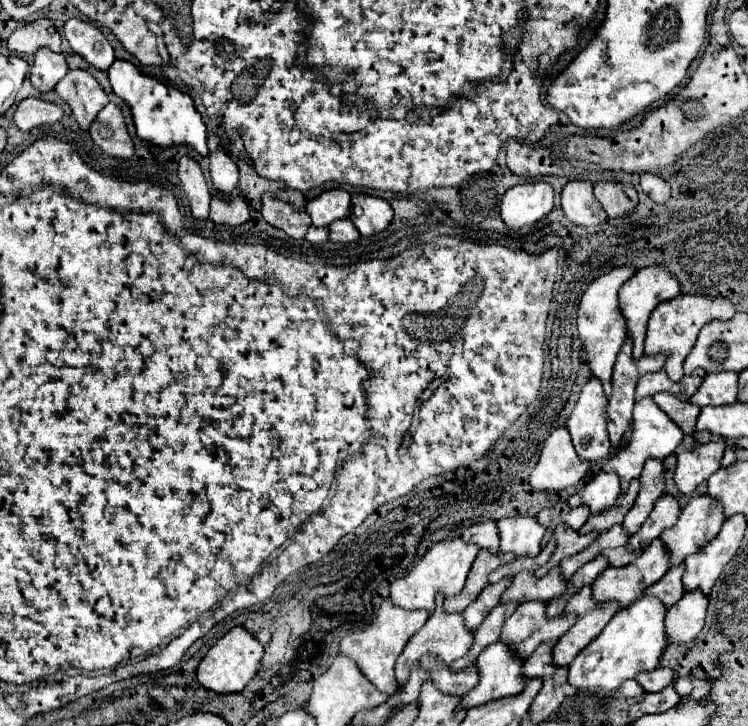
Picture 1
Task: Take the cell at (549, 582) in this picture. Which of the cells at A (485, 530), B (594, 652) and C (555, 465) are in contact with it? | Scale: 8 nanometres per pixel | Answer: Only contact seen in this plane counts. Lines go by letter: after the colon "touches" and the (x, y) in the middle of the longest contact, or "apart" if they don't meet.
A: apart
B: apart
C: apart

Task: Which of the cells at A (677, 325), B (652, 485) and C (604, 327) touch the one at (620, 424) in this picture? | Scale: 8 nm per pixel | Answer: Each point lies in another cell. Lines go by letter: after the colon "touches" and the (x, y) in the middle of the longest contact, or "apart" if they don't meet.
A: touches (656, 355)
B: apart
C: touches (613, 368)

